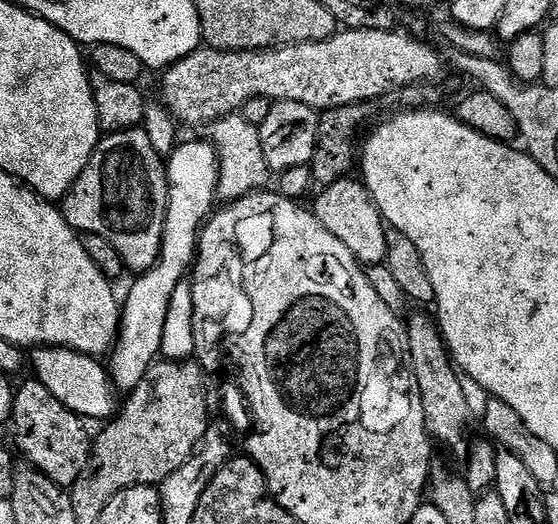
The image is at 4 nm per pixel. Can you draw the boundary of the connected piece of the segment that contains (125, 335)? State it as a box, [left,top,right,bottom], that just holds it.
[107,142,220,393]

